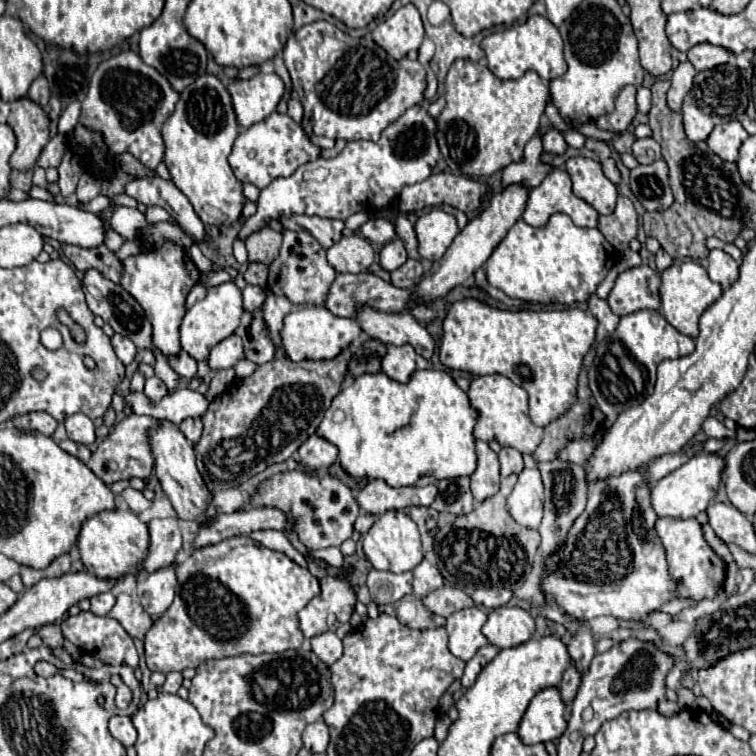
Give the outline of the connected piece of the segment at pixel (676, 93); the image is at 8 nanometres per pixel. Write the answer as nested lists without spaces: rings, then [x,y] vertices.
[[[683,61],[683,63],[679,63],[677,69],[673,69],[673,73],[671,73],[671,89],[667,93],[667,103],[669,103],[669,107],[673,111],[681,109],[683,97],[687,95],[689,87],[693,87],[695,73],[697,71],[689,61]]]

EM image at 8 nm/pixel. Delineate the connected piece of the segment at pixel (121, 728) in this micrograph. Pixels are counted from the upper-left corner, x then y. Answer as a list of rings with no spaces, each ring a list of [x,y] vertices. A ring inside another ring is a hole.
[[[111,717],[109,719],[109,731],[115,739],[119,739],[125,747],[131,747],[137,739],[137,731],[131,723],[131,717]]]

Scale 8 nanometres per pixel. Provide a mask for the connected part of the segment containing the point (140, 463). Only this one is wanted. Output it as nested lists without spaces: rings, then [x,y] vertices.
[[[127,415],[125,419],[121,419],[119,423],[115,423],[115,427],[111,429],[111,433],[107,435],[107,439],[103,443],[99,443],[99,447],[93,451],[91,459],[87,461],[87,467],[105,483],[105,485],[113,485],[115,481],[121,479],[147,479],[153,471],[153,457],[151,457],[151,449],[149,449],[149,441],[147,441],[147,429],[153,427],[157,421],[153,417],[139,417],[139,415]]]

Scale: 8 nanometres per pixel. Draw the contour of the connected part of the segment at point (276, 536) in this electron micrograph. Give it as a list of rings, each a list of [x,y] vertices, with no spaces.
[[[267,529],[265,533],[251,533],[249,535],[253,541],[257,541],[257,543],[261,543],[263,547],[267,547],[267,549],[273,549],[273,551],[281,551],[281,553],[285,553],[289,559],[293,559],[297,565],[301,565],[301,567],[307,567],[307,559],[291,545],[291,541],[287,539],[287,535],[285,533],[281,533],[281,531],[273,531],[273,529]]]

